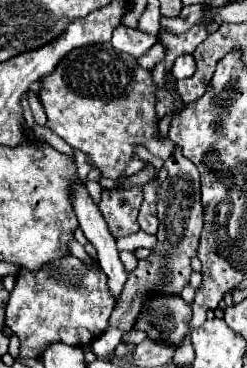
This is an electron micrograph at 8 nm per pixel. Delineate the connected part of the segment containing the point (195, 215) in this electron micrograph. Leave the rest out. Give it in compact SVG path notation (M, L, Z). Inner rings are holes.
M175 148L173 154L165 160L165 168L169 170L167 180L159 188L159 232L157 232L157 246L153 248L153 254L149 260L139 260L137 268L129 272L129 278L123 286L123 292L119 300L115 302L115 308L111 312L109 324L119 330L131 330L135 324L135 318L139 316L139 310L143 308L143 302L147 296L155 292L165 294L179 294L183 286L189 282L191 274L191 258L197 256L197 244L199 234L203 228L203 206L199 198L199 170L195 164L187 158L183 158L181 150Z

